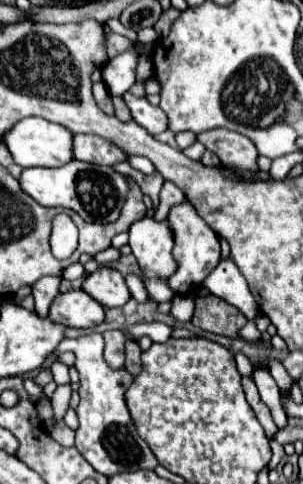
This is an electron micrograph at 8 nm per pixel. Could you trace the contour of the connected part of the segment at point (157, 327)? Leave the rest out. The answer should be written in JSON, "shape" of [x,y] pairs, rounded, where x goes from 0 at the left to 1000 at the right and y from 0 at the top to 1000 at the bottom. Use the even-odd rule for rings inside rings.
{"shape":[[[469,663],[469,667],[449,667],[449,671],[422,671],[409,684],[429,688],[429,696],[442,705],[455,705],[469,696],[495,696],[515,709],[541,709],[568,692],[568,676],[548,671],[548,667],[528,667],[528,663],[495,663],[495,667]]]}

